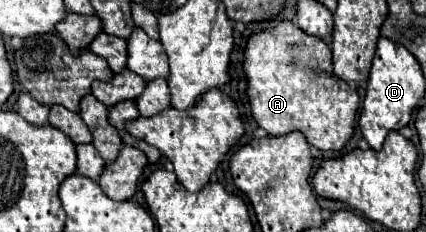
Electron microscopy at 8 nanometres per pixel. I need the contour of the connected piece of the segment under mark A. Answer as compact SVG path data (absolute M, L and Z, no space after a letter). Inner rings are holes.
M274 21L270 29L252 33L248 37L242 71L248 83L246 95L250 101L252 117L270 135L286 135L290 131L302 131L308 143L322 151L338 151L352 137L356 113L360 107L360 97L346 81L334 77L332 51L324 41L320 41L320 37L312 37L300 31L300 27L296 27L292 21Z

